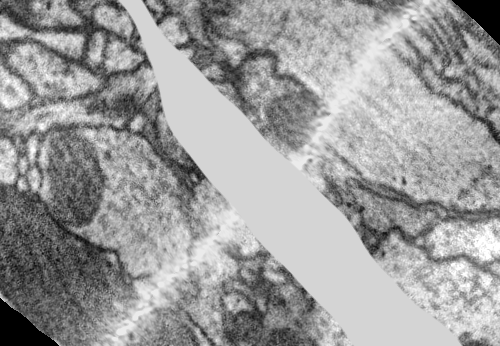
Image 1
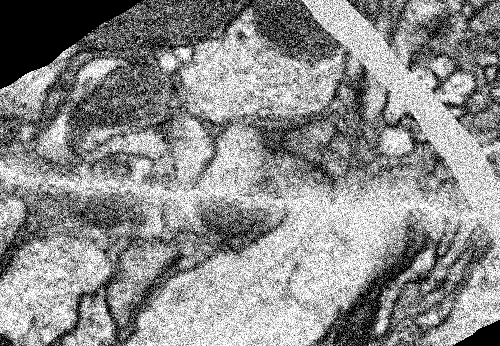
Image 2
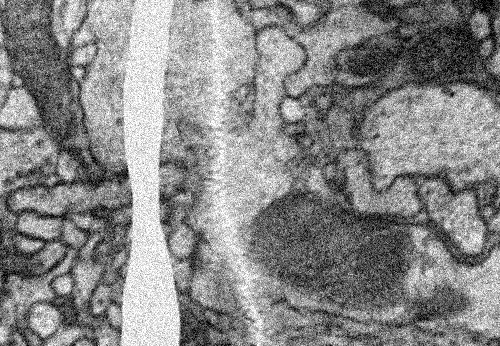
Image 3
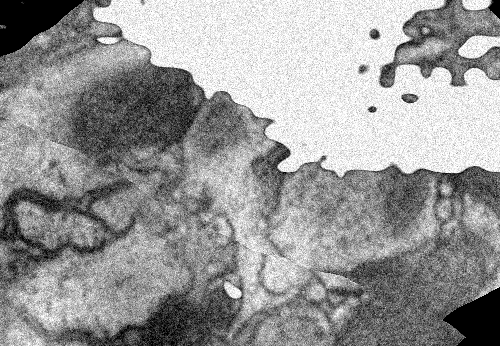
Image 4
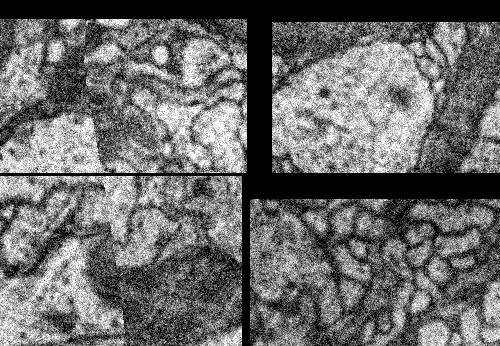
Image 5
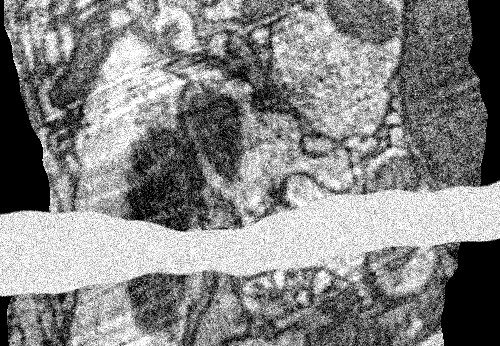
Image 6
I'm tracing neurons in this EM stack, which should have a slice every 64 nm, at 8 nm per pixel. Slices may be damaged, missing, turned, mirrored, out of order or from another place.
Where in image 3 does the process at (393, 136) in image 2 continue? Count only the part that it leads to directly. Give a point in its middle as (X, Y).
(70, 235)

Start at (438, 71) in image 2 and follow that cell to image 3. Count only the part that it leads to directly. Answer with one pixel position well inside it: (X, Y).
(69, 167)

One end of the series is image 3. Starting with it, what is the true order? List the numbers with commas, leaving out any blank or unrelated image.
3, 5, 4, 6, 1, 2

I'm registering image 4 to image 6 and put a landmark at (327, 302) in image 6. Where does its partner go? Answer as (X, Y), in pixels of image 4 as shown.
(214, 296)

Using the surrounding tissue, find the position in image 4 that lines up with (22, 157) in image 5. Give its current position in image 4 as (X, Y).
(83, 309)

